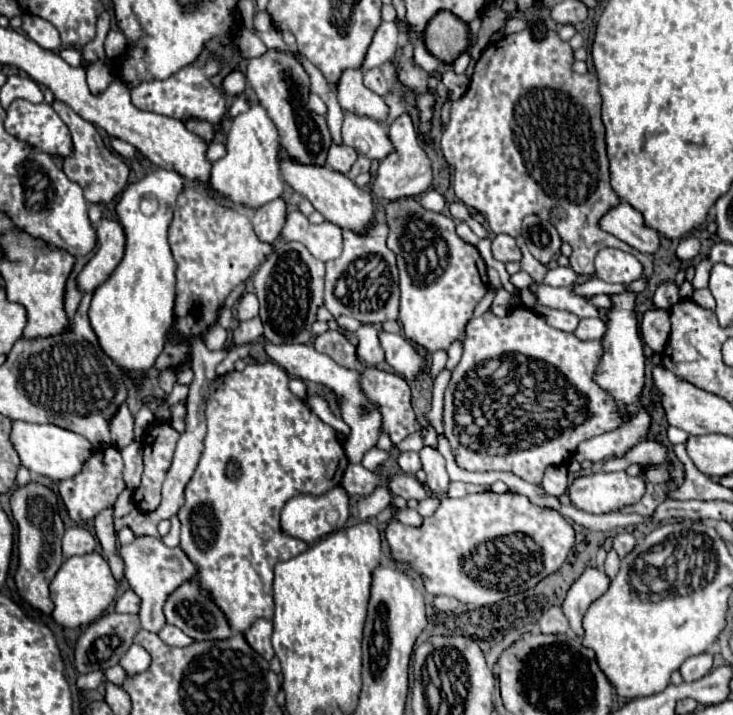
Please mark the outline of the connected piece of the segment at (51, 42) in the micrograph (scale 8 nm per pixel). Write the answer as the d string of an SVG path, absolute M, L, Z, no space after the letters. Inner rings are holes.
M22 15L22 31L36 41L42 49L50 49L56 51L60 47L60 33L58 29L54 29L54 25L50 25L50 21L42 19L42 17L32 17L32 15Z

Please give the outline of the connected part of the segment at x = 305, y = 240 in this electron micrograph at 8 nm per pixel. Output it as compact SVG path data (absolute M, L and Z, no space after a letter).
M292 211L282 229L282 241L302 243L316 259L330 261L340 255L340 227L324 221L320 225L310 225L302 211Z

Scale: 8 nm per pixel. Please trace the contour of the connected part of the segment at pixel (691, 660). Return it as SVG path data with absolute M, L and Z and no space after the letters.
M706 651L706 653L700 653L700 655L694 655L694 657L688 657L682 667L680 667L680 673L684 677L684 681L696 681L704 675L708 675L712 669L712 653Z

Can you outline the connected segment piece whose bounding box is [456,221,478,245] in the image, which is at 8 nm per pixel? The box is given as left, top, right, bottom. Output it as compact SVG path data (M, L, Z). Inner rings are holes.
M462 221L462 223L458 223L456 225L456 233L458 233L458 237L462 237L466 243L470 243L470 245L476 245L478 243L478 237L472 233L472 229Z

